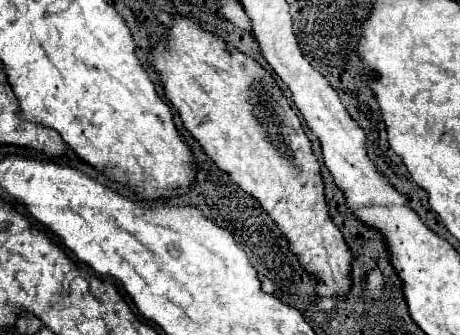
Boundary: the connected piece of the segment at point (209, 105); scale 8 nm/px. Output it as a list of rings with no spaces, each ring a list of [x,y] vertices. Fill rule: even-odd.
[[[175,17],[175,19],[173,19],[173,27],[169,29],[167,37],[163,39],[163,45],[155,45],[155,49],[153,49],[153,53],[151,53],[151,63],[153,63],[153,67],[157,69],[157,73],[159,73],[159,77],[161,77],[161,83],[163,83],[163,87],[165,87],[167,99],[177,107],[177,111],[179,111],[179,115],[181,115],[181,119],[183,119],[185,129],[199,141],[199,145],[203,147],[203,151],[217,163],[217,167],[219,167],[221,171],[229,173],[231,179],[233,179],[247,195],[251,195],[251,197],[255,197],[255,199],[259,201],[259,205],[269,213],[269,217],[275,221],[275,225],[279,227],[279,231],[281,231],[283,237],[287,239],[287,243],[289,243],[291,251],[295,253],[297,261],[301,263],[301,267],[303,267],[311,277],[317,279],[317,289],[315,289],[315,291],[317,291],[317,297],[319,297],[319,299],[317,299],[317,307],[319,307],[323,313],[335,311],[335,309],[339,307],[339,303],[345,301],[345,297],[347,297],[347,293],[349,293],[349,289],[351,289],[353,251],[351,251],[349,245],[345,243],[343,233],[341,233],[341,231],[337,229],[337,225],[331,221],[329,207],[327,207],[327,203],[325,203],[325,199],[323,199],[323,181],[321,181],[321,173],[319,173],[319,161],[317,161],[317,157],[313,155],[313,151],[311,151],[311,141],[309,141],[307,135],[303,133],[303,127],[301,127],[295,111],[289,107],[287,97],[285,97],[285,93],[281,91],[281,87],[279,87],[279,85],[275,83],[275,79],[269,75],[269,71],[263,69],[255,59],[251,59],[251,57],[247,57],[247,55],[243,55],[243,53],[239,53],[239,51],[227,51],[227,45],[225,45],[223,39],[211,35],[209,31],[203,31],[203,29],[201,29],[193,19],[189,19],[189,17]]]

